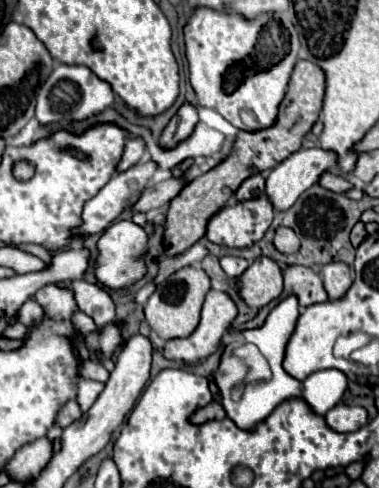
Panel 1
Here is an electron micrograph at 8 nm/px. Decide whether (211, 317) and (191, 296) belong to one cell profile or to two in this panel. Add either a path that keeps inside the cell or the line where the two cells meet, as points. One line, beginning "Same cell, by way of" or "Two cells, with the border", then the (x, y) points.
Two cells, with the border (162, 344), (173, 339), (188, 338), (196, 330), (201, 320), (201, 309), (205, 302), (206, 294), (211, 289)

